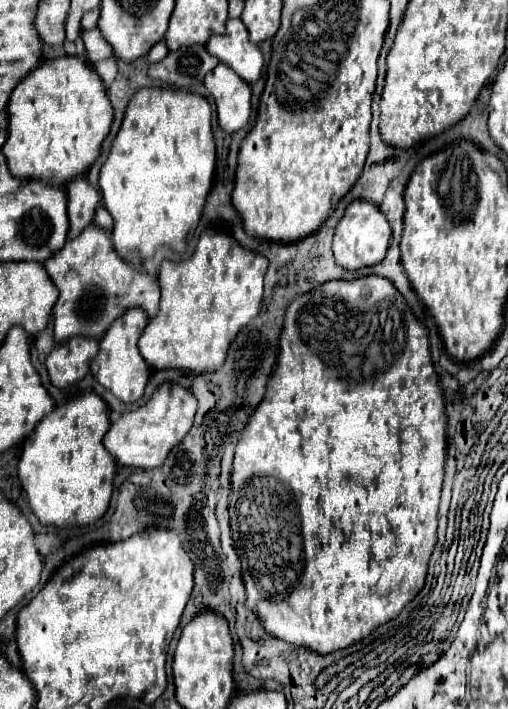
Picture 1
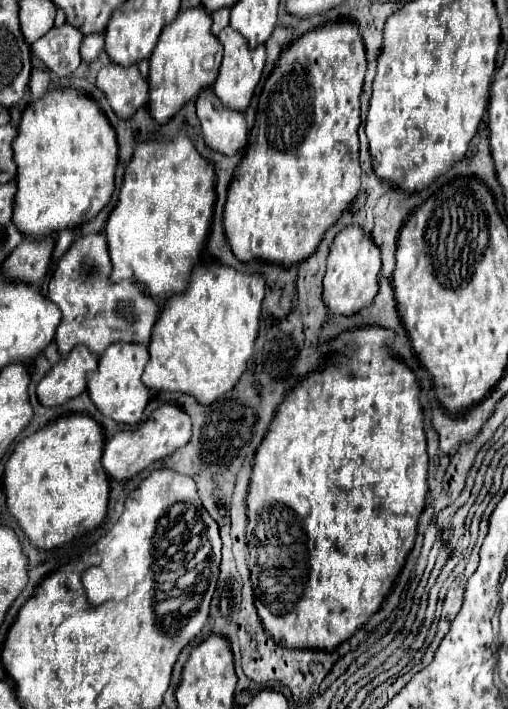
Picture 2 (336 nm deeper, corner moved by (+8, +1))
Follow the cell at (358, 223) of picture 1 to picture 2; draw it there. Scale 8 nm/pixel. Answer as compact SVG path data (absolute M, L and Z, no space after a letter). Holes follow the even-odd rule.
M359 225L345 227L333 241L329 257L327 257L327 271L323 277L323 295L327 295L325 303L331 313L351 315L371 305L373 297L377 295L377 275L381 269L381 253L379 247L373 243L369 235Z

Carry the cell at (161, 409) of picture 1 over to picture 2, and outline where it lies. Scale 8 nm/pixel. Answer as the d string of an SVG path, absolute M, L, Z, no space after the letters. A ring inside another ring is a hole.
M163 403L153 411L153 415L135 431L117 431L105 445L103 453L103 465L109 477L123 481L127 477L133 477L141 473L145 467L153 465L155 461L171 455L179 447L187 445L191 439L191 419L185 413L183 407L175 403Z

